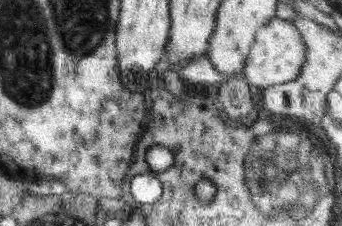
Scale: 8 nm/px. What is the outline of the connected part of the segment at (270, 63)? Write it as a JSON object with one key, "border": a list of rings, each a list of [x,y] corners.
{"border":[[[274,17],[268,24],[260,27],[251,44],[248,58],[243,68],[243,78],[252,86],[265,89],[294,80],[304,64],[307,48],[293,21]]]}

